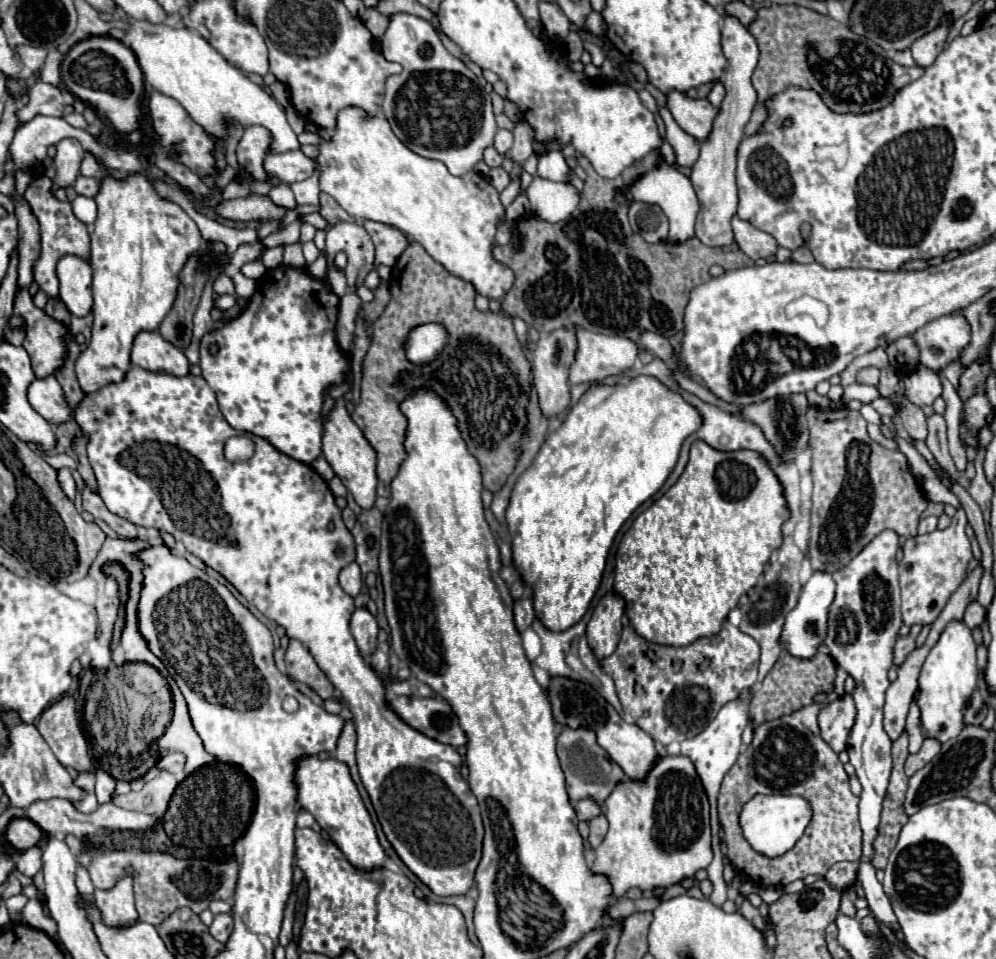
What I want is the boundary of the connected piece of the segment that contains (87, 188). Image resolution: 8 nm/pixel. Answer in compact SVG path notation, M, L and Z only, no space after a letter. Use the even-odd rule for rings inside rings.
M77 175L75 183L73 183L75 191L79 195L85 195L85 197L93 197L97 191L99 191L99 181L93 179L93 177L83 177L83 175Z

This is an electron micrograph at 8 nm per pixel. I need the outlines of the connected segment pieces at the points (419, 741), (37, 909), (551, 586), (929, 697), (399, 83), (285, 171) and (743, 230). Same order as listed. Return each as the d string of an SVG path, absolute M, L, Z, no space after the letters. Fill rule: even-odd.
M131 367L125 381L121 383L111 383L107 387L103 387L101 391L93 393L93 395L85 395L85 399L77 405L75 409L75 419L83 429L83 435L89 437L89 445L87 445L87 455L89 455L89 463L93 467L93 473L97 475L97 491L101 495L101 499L105 501L107 509L135 525L143 525L143 527L155 527L155 529L163 529L167 533L171 533L177 541L181 541L185 545L185 549L189 553L193 553L195 557L199 557L205 565L209 565L211 569L219 571L251 605L255 605L267 619L279 623L285 627L287 637L289 639L299 639L309 653L313 655L313 659L317 661L317 665L321 667L321 671L327 675L327 679L335 685L335 689L341 693L341 697L345 699L349 711L353 713L353 721L357 727L357 765L359 765L359 775L361 781L373 801L377 819L387 835L387 839L391 841L391 845L395 847L397 855L401 857L401 861L439 897L445 895L463 895L469 891L469 887L475 883L475 869L481 861L481 847L483 847L483 821L479 815L479 803L475 799L475 795L471 793L467 781L461 775L461 757L459 753L451 747L451 745L443 745L437 743L435 739L429 739L427 735L419 733L417 729L409 727L391 707L389 701L385 697L385 685L383 681L377 677L377 673L365 665L355 639L349 631L349 619L355 611L353 599L339 587L339 571L355 561L355 543L353 537L349 533L349 529L345 527L343 519L341 519L341 509L335 505L335 499L325 483L325 479L317 473L313 473L313 469L301 461L295 461L287 455L283 455L281 451L277 451L269 441L251 435L249 439L255 443L255 453L251 459L241 461L241 463L231 463L225 459L223 455L223 445L229 437L239 435L239 431L233 431L233 427L229 427L229 423L225 423L225 417L221 415L219 407L217 407L217 399L213 395L213 389L209 387L209 383L205 383L203 377L195 377L195 375L187 375L187 377L173 377L173 375L165 375L165 373L151 373L151 371L141 371L141 367ZM343 547L343 555L337 557L335 549Z
M31 899L31 901L21 909L21 915L23 915L23 923L29 925L31 929L43 931L43 933L47 933L49 937L55 937L55 935L57 935L57 925L53 923L51 917L45 917L43 907L41 907L37 901Z
M639 375L625 385L593 385L565 421L539 449L533 465L519 477L507 507L507 527L513 539L513 563L533 589L537 619L551 631L565 631L577 623L601 583L607 553L627 517L655 495L673 471L683 441L701 427L701 413L659 379Z
M949 623L949 627L939 637L937 645L927 655L919 673L917 707L921 711L923 737L937 739L939 743L957 737L965 727L963 715L975 689L977 689L977 657L973 635L969 627L965 627L965 623Z
M407 13L391 15L381 53L387 61L403 65L399 75L387 79L383 101L383 113L397 139L413 153L445 163L453 175L469 173L483 159L483 151L493 145L499 129L491 95L479 85L477 75L445 49L429 21Z
M301 149L287 153L271 153L265 159L265 171L287 185L311 177L315 169L317 169L317 161L309 159Z
M733 217L733 233L739 249L755 261L767 259L777 253L777 241L769 233L753 227L751 223L741 221L739 217Z

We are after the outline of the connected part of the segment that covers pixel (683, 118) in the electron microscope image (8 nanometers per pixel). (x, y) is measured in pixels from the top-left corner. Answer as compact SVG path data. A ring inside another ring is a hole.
M677 89L667 93L667 109L671 111L675 123L699 141L709 137L713 117L719 111L707 99L691 99Z

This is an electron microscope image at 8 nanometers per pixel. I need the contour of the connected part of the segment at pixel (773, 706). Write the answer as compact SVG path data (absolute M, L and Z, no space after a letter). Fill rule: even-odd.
M787 651L781 653L781 657L777 659L777 663L773 665L773 669L767 673L767 677L763 679L761 687L755 689L751 705L749 705L749 715L755 719L755 727L769 721L769 719L777 719L781 715L789 715L805 705L809 705L815 697L815 693L831 691L833 679L835 679L835 663L827 653L817 653L813 659L799 659L789 655Z

